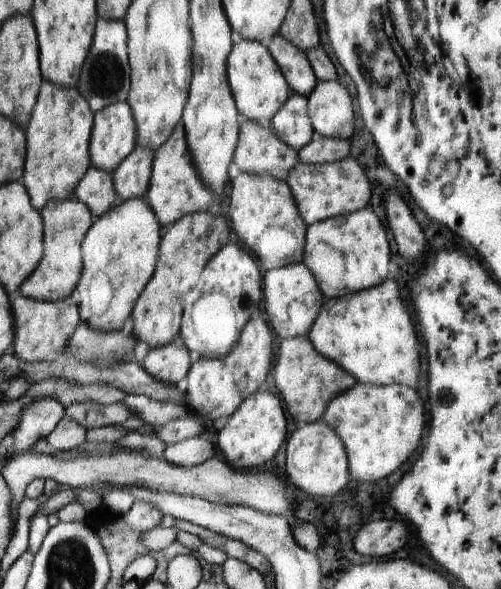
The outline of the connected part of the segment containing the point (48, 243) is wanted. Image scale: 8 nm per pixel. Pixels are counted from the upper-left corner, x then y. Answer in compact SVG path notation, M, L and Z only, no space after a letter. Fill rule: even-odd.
M70 198L49 200L40 211L43 220L44 256L34 272L20 285L23 297L41 301L59 301L75 296L75 288L83 271L82 241L92 226L91 210L82 201Z

